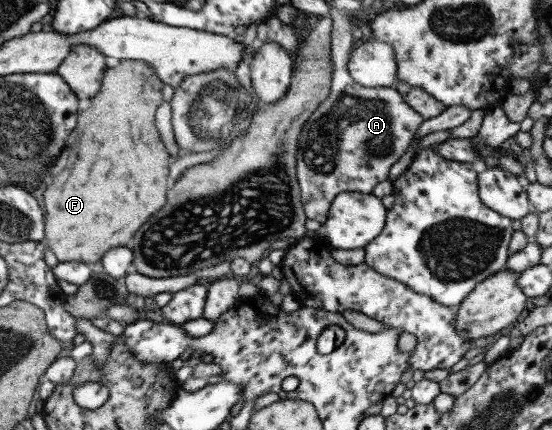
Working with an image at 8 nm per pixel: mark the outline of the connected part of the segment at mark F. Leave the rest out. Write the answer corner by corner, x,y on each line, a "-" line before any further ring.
120,61
117,66
107,67
102,75
102,86
100,90
91,97
91,104
88,109
84,110
77,116
76,140
74,144
68,148
68,158
66,162
56,170
52,184
46,188
44,192
44,208
45,213
45,236
44,244
46,248
50,249
58,258
58,262
80,262
86,264
93,264
102,262
102,256
111,249
118,248
118,246
129,246
128,242
132,241
132,236
136,234
136,230
144,225
144,222
166,204
167,194
166,186
168,186
169,166
172,163
171,156
167,152
167,148
160,142
158,136
158,129
155,123
155,116
158,107
163,103
162,99
163,82
156,74
156,71
144,61

